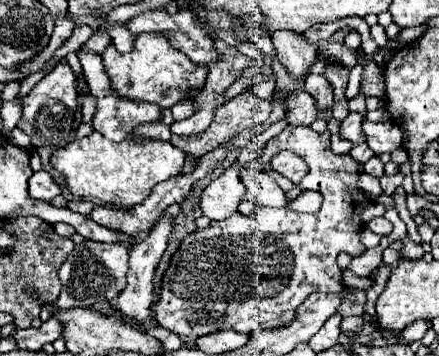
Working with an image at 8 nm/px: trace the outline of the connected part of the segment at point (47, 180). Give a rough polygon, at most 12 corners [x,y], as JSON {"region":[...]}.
{"region":[[47,171],[29,177],[29,197],[51,201],[61,193]]}

